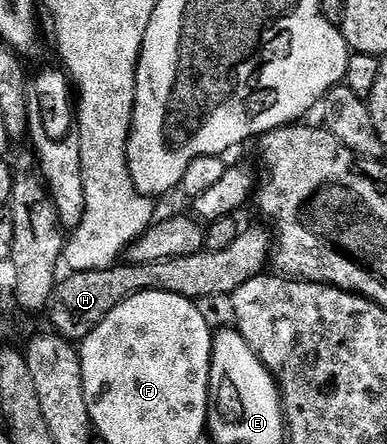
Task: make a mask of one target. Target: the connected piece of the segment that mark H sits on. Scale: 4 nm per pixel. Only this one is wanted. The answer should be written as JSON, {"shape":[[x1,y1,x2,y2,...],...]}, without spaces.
{"shape":[[267,228,248,229,240,233,225,249,213,253,201,251,188,257,172,257,166,261,150,263,117,263,112,268,92,270,85,273,69,272,68,278,61,278,55,286,46,315,50,317,53,332,71,343,79,343,88,336,91,329,114,307,136,293,145,291,166,291,167,294,182,295,188,300,202,301,208,297,228,297,235,289,242,287,253,277,261,276,270,259,273,240]]}

